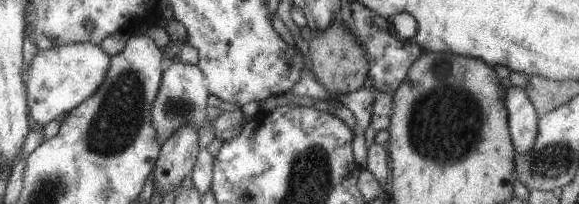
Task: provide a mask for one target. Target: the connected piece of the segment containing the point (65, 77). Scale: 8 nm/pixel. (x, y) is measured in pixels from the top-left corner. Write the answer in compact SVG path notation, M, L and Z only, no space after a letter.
M79 42L55 46L43 51L35 51L35 55L26 63L27 71L27 105L30 107L31 119L36 125L44 126L59 115L71 111L76 105L91 97L95 89L99 89L103 75L109 65L107 55L98 45Z

